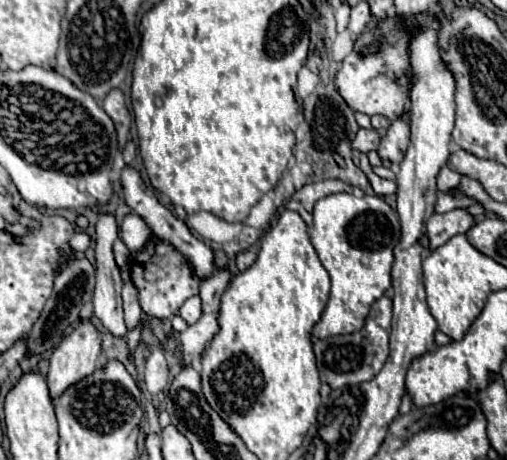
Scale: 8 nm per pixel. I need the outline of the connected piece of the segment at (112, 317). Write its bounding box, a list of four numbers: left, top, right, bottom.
[93,211,127,337]

